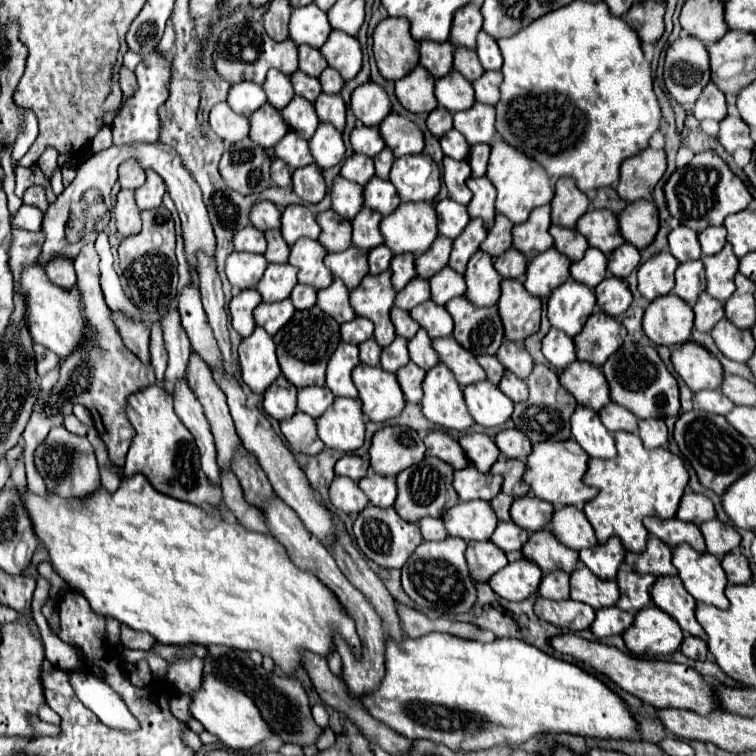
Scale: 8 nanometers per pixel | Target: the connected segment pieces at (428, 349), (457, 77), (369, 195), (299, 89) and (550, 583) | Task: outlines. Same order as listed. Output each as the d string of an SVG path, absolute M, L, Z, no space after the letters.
M423 328L409 340L409 354L411 354L411 360L423 370L431 370L439 362L439 354L433 350L431 338Z
M451 70L451 74L437 80L435 94L439 104L451 112L467 110L471 104L475 104L473 84L463 78L463 74L459 74L457 70Z
M373 176L371 182L367 182L363 194L365 194L365 206L369 206L371 210L377 210L385 216L393 214L397 210L397 206L401 204L401 198L399 198L393 182L381 180L377 176Z
M301 70L291 74L291 82L293 82L295 94L307 98L309 102L315 102L315 98L321 94L321 82L309 74L303 74Z
M563 570L545 574L539 586L539 594L551 600L567 600L569 598L569 578L571 574Z

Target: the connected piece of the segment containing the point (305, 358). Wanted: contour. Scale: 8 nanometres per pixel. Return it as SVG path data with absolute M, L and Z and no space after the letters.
M319 306L301 310L301 312L297 310L291 322L287 322L287 326L283 326L283 330L279 330L273 336L273 340L277 344L277 360L279 360L281 372L293 386L297 388L325 386L327 362L341 342L339 324L335 322L335 318L325 314Z

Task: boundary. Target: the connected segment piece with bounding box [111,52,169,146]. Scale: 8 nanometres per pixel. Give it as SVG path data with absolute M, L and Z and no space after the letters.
M149 54L145 56L139 66L135 68L137 84L139 88L135 90L133 96L125 98L119 114L113 120L113 146L129 146L135 142L157 142L159 138L159 116L157 108L167 100L167 82L169 82L169 66L163 56Z

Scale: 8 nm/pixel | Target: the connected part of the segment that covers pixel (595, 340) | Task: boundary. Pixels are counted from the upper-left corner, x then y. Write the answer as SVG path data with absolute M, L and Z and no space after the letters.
M595 308L579 336L573 338L577 348L577 360L603 366L605 360L623 344L625 336L627 330L617 318Z

